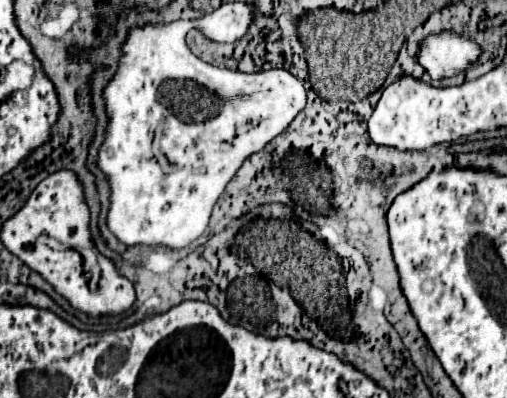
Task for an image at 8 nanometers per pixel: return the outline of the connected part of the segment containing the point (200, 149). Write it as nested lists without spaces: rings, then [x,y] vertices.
[[[172,21],[172,23],[144,23],[144,25],[132,25],[126,33],[126,39],[122,43],[122,51],[120,51],[120,63],[118,69],[114,73],[114,77],[106,83],[104,91],[102,91],[102,99],[106,103],[106,117],[108,117],[108,125],[104,131],[104,143],[100,145],[98,151],[98,169],[106,175],[106,181],[110,183],[110,205],[108,205],[108,215],[106,215],[106,225],[108,231],[126,247],[136,247],[136,245],[148,245],[148,247],[168,247],[170,251],[180,251],[184,247],[188,247],[192,241],[196,241],[204,229],[208,227],[208,217],[210,211],[214,207],[214,203],[218,201],[218,197],[222,195],[224,187],[228,185],[228,181],[236,175],[236,171],[240,169],[240,165],[244,163],[246,157],[250,157],[252,153],[264,149],[266,143],[270,143],[276,135],[280,135],[290,123],[292,119],[304,109],[306,105],[306,89],[304,85],[286,69],[270,69],[270,71],[258,71],[258,73],[240,73],[240,71],[232,71],[232,69],[220,69],[220,67],[212,67],[210,63],[198,59],[186,45],[186,33],[194,27],[192,21]]]

